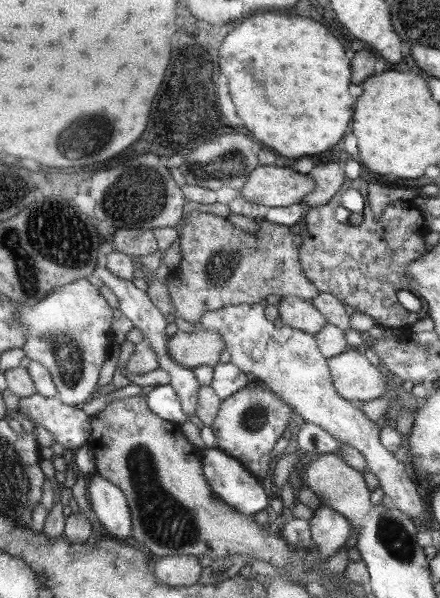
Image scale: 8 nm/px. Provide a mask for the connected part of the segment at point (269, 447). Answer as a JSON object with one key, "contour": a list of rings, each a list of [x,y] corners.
{"contour":[[[261,382],[249,383],[222,400],[218,416],[211,427],[218,439],[217,448],[238,459],[254,477],[264,479],[270,471],[270,453],[274,453],[274,445],[282,438],[282,431],[290,421],[290,406]]]}

